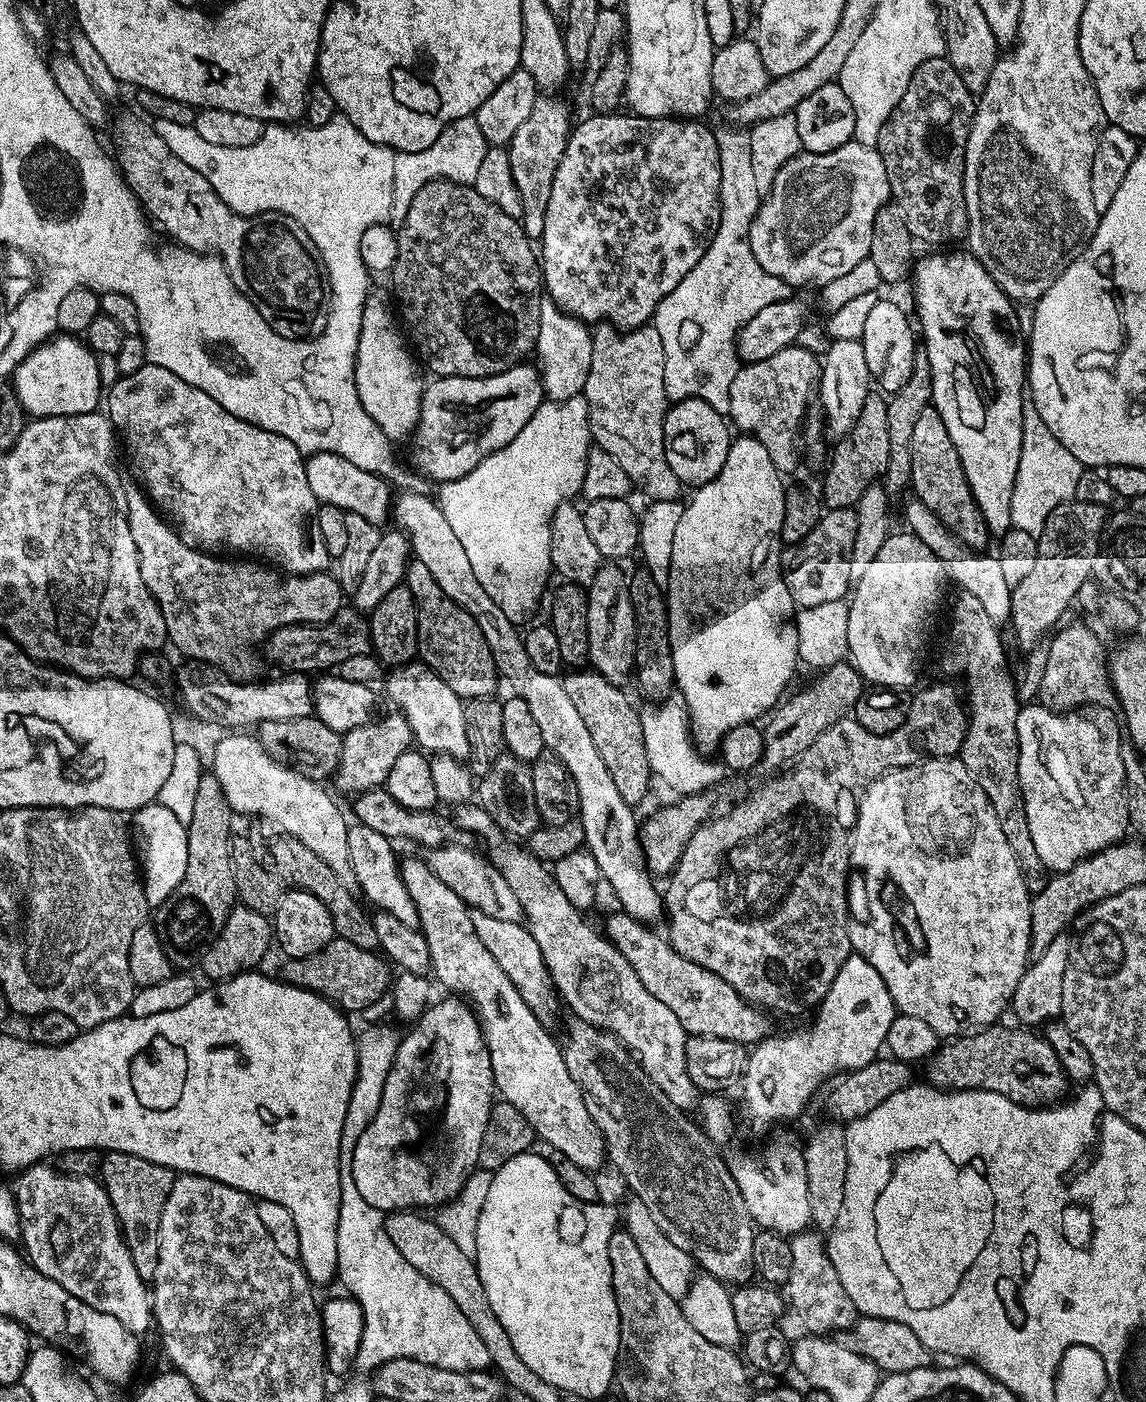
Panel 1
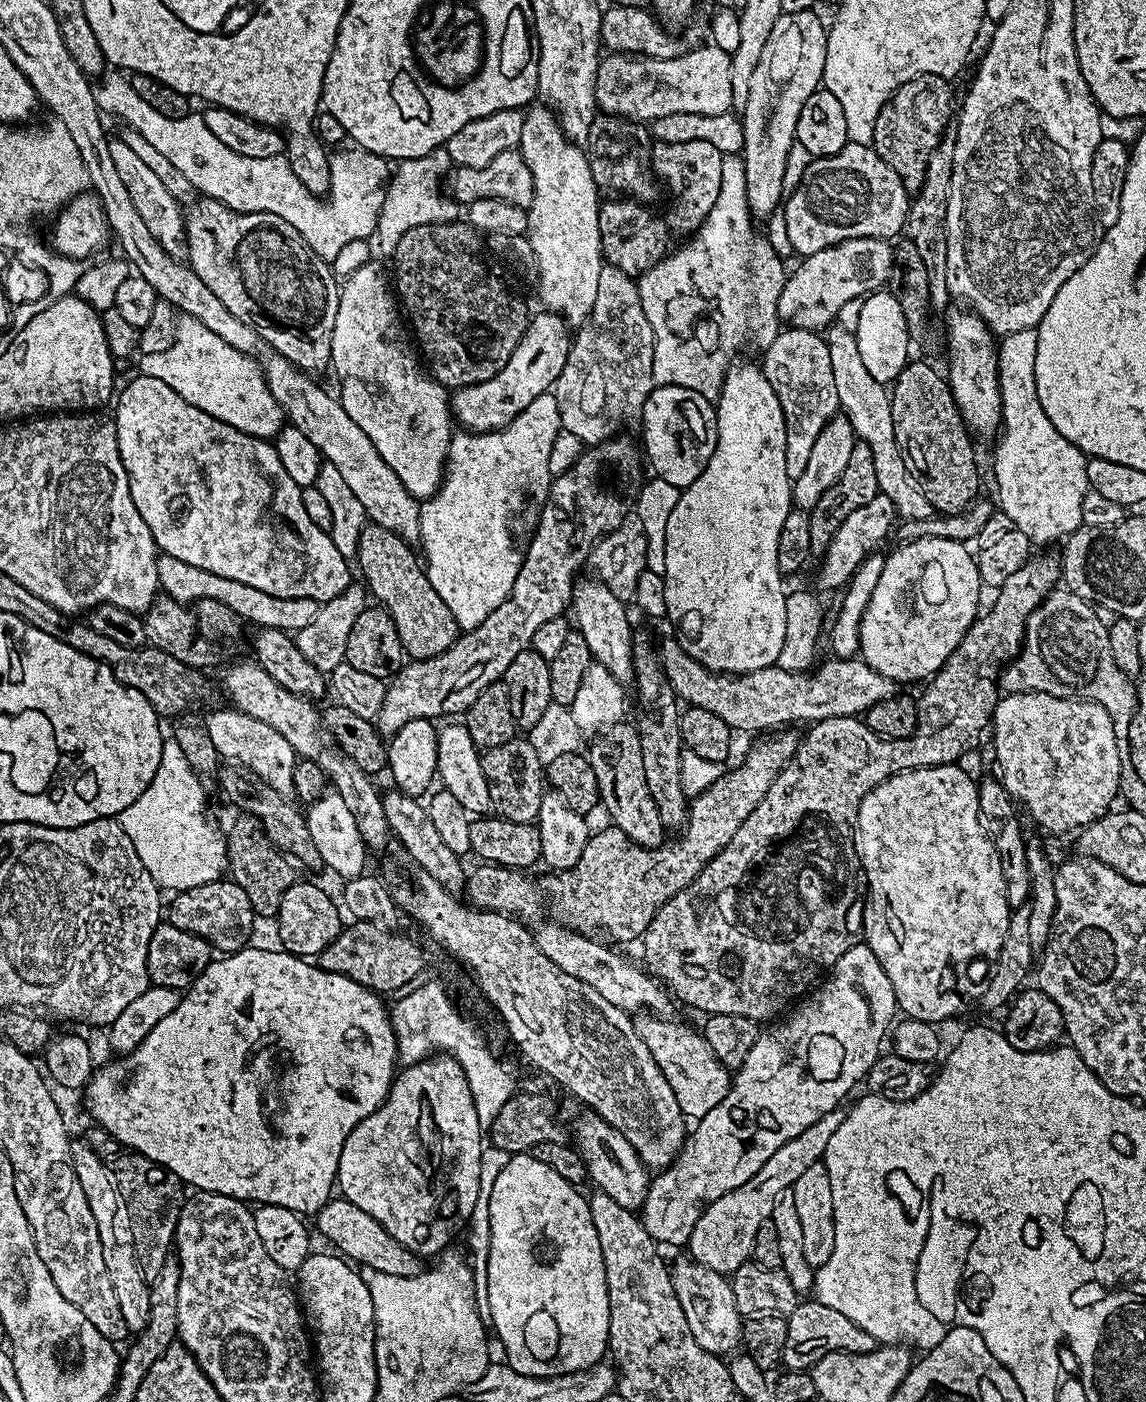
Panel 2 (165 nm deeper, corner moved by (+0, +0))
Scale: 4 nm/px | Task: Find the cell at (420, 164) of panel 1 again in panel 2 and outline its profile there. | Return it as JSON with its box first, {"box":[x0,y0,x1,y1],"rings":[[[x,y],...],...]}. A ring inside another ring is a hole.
{"box":[373,146,461,259],"rings":[[[442,146],[422,158],[399,161],[385,187],[384,202],[374,233],[373,253],[379,259],[395,257],[402,236],[416,226],[453,223],[461,217],[461,205],[447,195],[441,196],[439,188],[440,176],[448,170],[450,172],[453,164],[451,151]]]}

